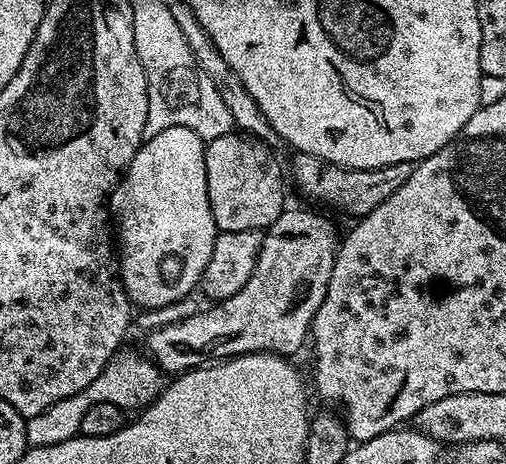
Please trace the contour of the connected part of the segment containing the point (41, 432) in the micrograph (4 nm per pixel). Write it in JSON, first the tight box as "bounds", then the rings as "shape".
{"bounds":[24,350,165,448],"shape":[[[121,350],[105,366],[102,374],[98,374],[98,378],[94,378],[89,391],[79,392],[70,398],[62,398],[62,402],[54,402],[54,406],[42,410],[42,414],[27,417],[24,433],[29,445],[34,448],[54,446],[58,442],[73,440],[74,437],[80,435],[82,418],[86,414],[86,410],[90,410],[90,406],[94,406],[98,402],[110,402],[125,410],[131,410],[131,408],[143,410],[160,395],[165,383],[165,377],[160,369],[148,359],[147,355],[140,353],[139,356],[136,352]]]}

